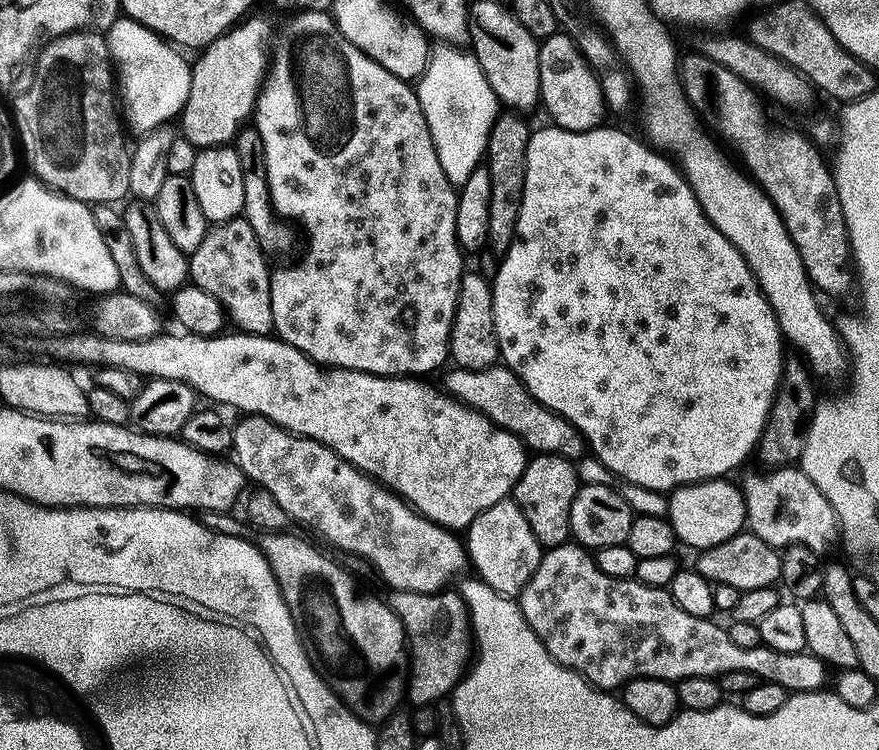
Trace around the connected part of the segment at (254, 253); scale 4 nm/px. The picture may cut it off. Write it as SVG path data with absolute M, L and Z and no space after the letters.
M231 220L225 224L215 225L209 231L207 238L198 246L196 252L190 256L190 280L195 287L206 290L218 300L224 307L227 319L237 324L241 333L250 336L272 336L274 332L274 306L270 298L270 286L272 285L273 269L268 268L269 257L264 255L262 246L254 234L254 226L250 226L247 220Z

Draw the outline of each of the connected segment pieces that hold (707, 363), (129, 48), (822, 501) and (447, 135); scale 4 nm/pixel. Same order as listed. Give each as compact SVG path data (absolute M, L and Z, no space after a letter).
M547 126L539 132L533 131L532 141L528 147L528 161L526 162L526 186L524 187L524 197L521 202L521 212L518 218L516 241L507 256L503 257L499 265L499 272L494 277L494 322L498 330L498 342L500 343L500 354L503 363L521 380L526 386L526 390L534 397L539 404L546 406L554 414L566 418L566 422L573 424L581 434L584 435L587 447L594 455L600 459L600 464L608 472L613 472L620 480L625 480L628 484L633 484L636 488L645 488L648 492L665 492L671 494L677 488L684 488L687 484L701 484L707 480L723 480L731 477L731 472L736 472L748 459L753 459L754 453L760 447L760 439L764 437L764 430L768 426L768 415L772 409L772 403L776 397L776 391L780 389L780 377L786 363L784 348L786 341L784 333L780 330L780 323L766 298L766 294L760 288L756 275L750 270L746 258L739 252L731 242L720 233L706 218L694 190L688 185L683 172L669 157L659 153L655 148L649 146L639 135L631 136L628 132L623 132L620 128L608 128L601 126L592 132L570 133L562 128Z
M127 18L116 20L114 26L108 29L106 39L118 77L118 92L122 97L122 112L127 127L139 134L147 134L171 125L172 119L175 116L177 119L183 113L190 98L190 64L179 56L181 53L163 36L157 36L146 26Z
M796 466L778 468L764 475L768 476L752 476L742 484L748 507L747 527L752 535L777 550L804 545L817 554L830 551L832 543L838 540L838 525L830 502L826 502L826 494Z
M456 46L436 47L431 49L428 66L418 81L418 95L442 170L446 170L452 187L460 190L476 168L485 163L492 127L502 105L471 51Z

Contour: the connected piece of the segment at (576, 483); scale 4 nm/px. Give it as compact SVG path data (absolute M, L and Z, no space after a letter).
M533 455L528 461L526 470L518 482L514 499L522 514L526 516L526 522L530 524L530 530L534 530L534 538L544 549L560 548L563 544L572 540L572 527L570 526L570 510L574 510L574 498L580 493L582 479L576 473L577 465L571 460L561 456Z

